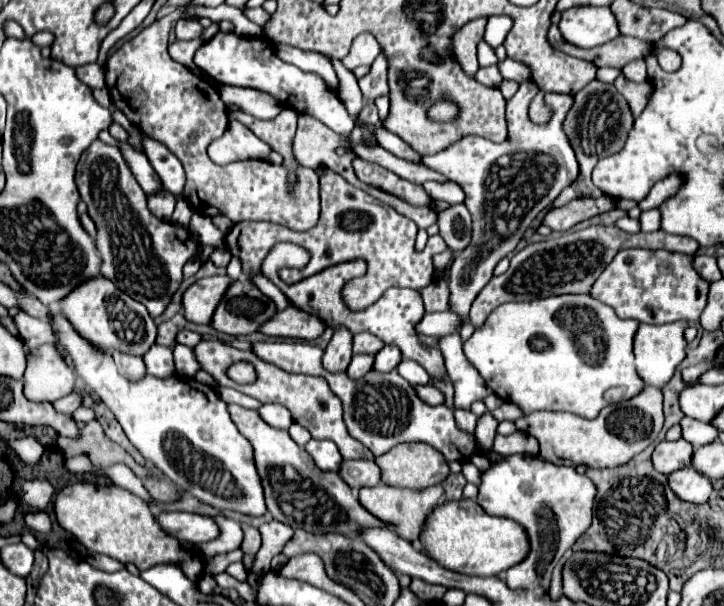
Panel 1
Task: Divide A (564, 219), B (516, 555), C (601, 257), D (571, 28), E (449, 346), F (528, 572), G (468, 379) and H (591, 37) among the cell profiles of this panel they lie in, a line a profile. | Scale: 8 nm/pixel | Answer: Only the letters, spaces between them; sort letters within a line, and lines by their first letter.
A
B
C
D H
E G
F

